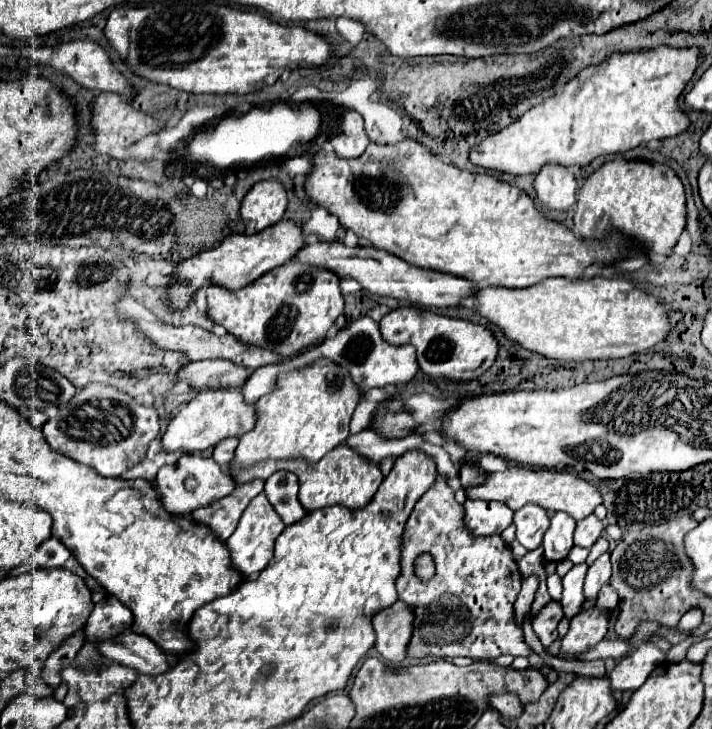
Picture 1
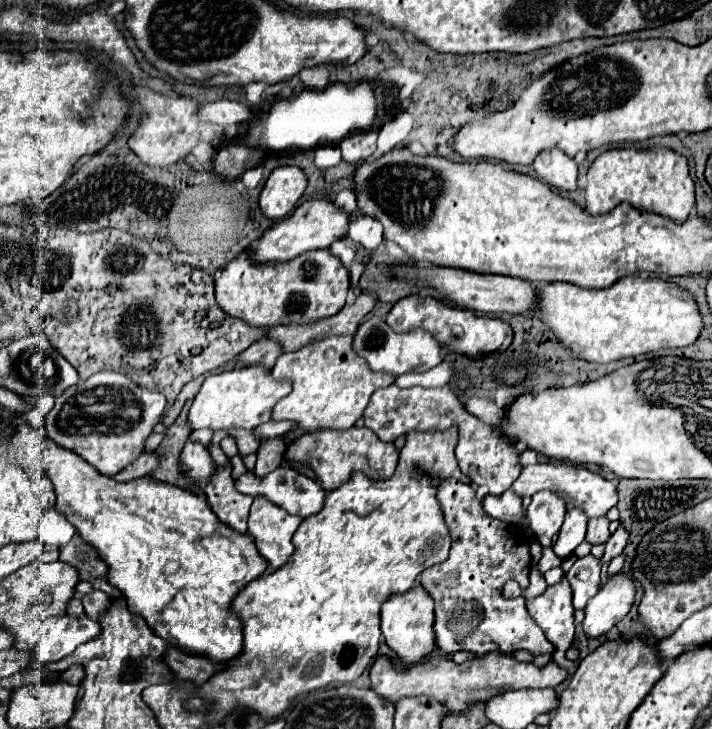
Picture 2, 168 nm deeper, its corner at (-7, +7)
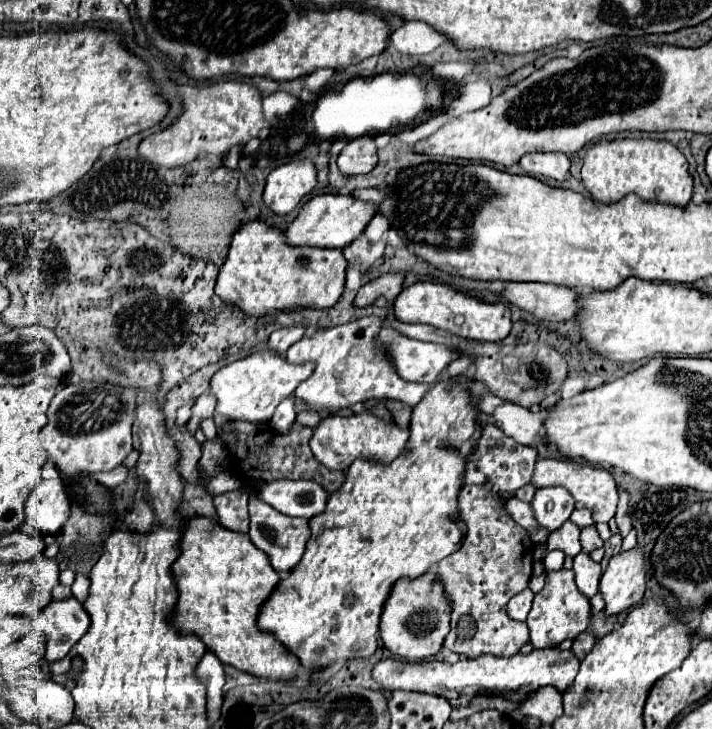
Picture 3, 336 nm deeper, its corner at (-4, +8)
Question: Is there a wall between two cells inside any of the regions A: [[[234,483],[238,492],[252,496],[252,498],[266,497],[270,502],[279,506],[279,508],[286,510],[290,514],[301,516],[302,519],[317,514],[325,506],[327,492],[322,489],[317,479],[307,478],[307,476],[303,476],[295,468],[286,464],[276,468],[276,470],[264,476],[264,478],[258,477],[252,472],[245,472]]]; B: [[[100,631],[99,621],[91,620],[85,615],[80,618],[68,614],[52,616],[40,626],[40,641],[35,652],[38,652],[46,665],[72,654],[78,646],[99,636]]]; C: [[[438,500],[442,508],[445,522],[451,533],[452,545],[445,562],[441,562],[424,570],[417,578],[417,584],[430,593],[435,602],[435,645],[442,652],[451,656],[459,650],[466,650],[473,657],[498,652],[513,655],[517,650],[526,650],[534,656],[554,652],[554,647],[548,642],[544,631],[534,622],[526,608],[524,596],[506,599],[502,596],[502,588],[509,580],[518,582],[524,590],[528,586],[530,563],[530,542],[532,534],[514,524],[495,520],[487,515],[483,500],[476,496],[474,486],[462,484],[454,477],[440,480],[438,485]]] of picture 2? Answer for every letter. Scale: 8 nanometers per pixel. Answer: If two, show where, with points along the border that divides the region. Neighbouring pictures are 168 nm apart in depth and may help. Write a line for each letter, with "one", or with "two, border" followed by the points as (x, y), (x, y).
A: one
B: one
C: one

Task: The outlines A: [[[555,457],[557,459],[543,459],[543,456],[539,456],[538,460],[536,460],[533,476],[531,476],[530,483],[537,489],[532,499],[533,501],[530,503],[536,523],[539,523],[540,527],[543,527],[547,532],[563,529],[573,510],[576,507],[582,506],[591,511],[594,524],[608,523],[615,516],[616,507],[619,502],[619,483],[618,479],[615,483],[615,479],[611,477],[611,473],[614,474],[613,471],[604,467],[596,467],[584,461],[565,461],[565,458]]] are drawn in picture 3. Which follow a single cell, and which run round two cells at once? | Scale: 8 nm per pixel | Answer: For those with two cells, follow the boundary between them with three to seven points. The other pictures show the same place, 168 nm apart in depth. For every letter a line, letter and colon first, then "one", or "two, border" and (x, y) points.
A: two, border (537, 489), (546, 486), (562, 486), (572, 497), (576, 506)

